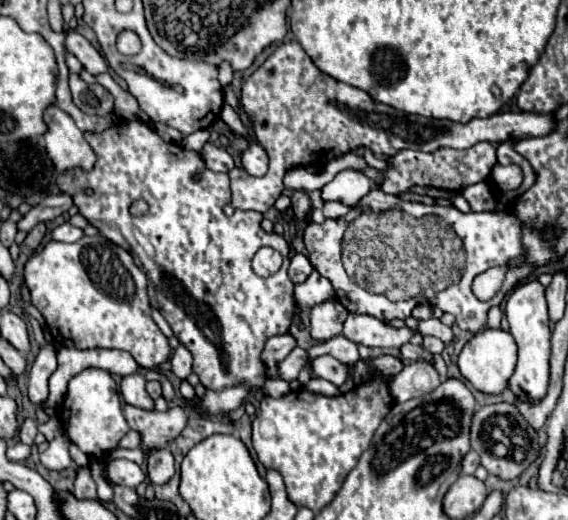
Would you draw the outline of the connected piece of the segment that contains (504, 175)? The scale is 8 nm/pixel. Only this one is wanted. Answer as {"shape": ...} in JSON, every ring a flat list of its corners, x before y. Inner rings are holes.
{"shape":[[495,165,493,173,491,173,493,181,499,185,499,189,503,191,513,191,521,185,523,181,523,173,519,165]]}

